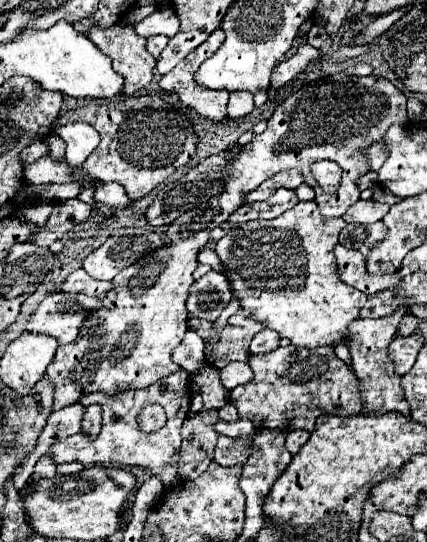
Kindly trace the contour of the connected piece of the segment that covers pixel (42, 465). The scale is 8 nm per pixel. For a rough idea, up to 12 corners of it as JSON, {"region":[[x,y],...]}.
{"region":[[42,456],[34,466],[28,486],[56,476],[52,458]]}

